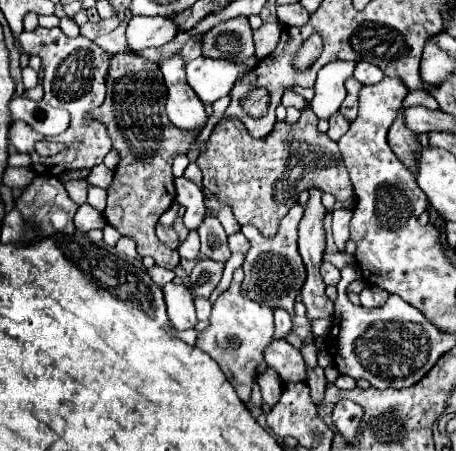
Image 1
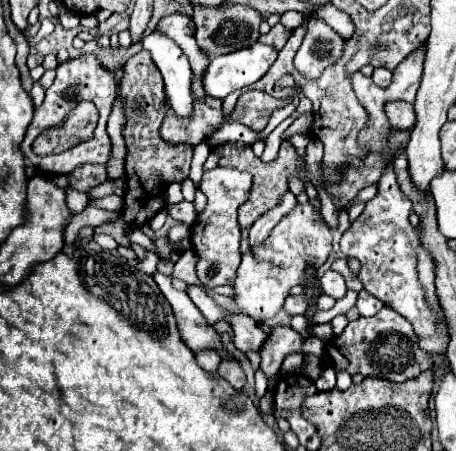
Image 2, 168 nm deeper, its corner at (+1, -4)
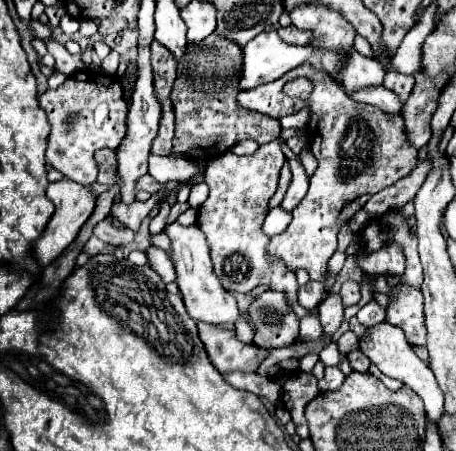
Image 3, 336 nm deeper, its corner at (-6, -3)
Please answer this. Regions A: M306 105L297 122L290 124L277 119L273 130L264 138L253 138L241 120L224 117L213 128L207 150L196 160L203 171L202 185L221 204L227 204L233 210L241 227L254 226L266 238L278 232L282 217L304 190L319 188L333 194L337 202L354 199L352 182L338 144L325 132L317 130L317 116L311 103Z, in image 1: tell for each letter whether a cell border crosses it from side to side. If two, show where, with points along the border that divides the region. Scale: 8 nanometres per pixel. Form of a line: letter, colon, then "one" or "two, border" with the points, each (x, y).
A: one

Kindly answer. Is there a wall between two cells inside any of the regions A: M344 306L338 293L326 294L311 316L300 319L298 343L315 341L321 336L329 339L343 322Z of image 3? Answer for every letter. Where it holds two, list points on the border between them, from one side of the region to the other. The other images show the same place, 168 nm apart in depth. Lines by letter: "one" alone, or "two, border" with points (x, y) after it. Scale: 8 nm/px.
A: two, border (318, 308), (317, 318), (322, 335)

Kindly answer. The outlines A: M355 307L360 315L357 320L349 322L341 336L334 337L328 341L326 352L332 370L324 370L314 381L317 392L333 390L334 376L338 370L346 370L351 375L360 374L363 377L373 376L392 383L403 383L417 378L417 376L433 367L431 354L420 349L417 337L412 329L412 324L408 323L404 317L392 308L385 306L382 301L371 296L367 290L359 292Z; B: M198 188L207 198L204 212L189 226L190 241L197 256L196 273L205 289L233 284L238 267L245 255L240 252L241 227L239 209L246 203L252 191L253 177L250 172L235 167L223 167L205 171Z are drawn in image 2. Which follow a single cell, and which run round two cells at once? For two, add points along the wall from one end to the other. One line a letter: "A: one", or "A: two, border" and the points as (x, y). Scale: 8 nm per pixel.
A: two, border (385, 306), (373, 315), (360, 317)
B: one

